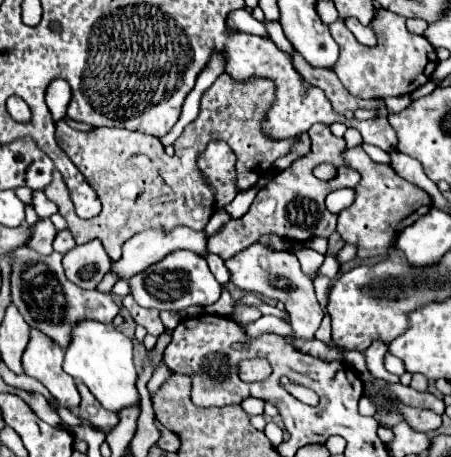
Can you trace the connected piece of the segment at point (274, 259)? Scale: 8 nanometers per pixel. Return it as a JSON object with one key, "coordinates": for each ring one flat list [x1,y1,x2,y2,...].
{"coordinates":[[253,244,245,250,241,250,237,256,227,260,227,268,231,272,231,282,239,286,245,292,261,294,267,298,281,300,291,314,291,328,295,330,295,336,299,338,313,338,315,330,319,328,323,320,323,310,315,296,313,278,305,276,301,272,299,260,291,252,271,252,269,248,261,244]]}

